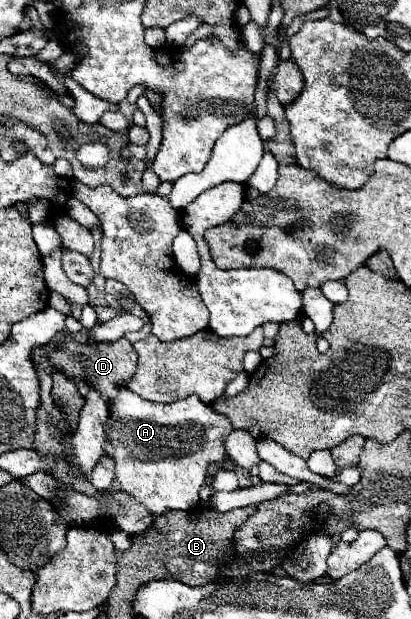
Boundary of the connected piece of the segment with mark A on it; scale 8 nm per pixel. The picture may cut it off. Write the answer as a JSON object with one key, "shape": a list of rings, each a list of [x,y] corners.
{"shape":[[[126,387],[118,389],[118,397],[108,403],[110,419],[106,425],[108,431],[108,451],[116,463],[116,481],[118,489],[142,503],[150,515],[164,515],[172,509],[192,509],[198,505],[198,491],[206,481],[208,465],[222,463],[228,459],[222,439],[234,427],[222,415],[214,413],[210,405],[202,403],[198,397],[186,397],[176,403],[150,403],[140,395],[132,393]]]}

